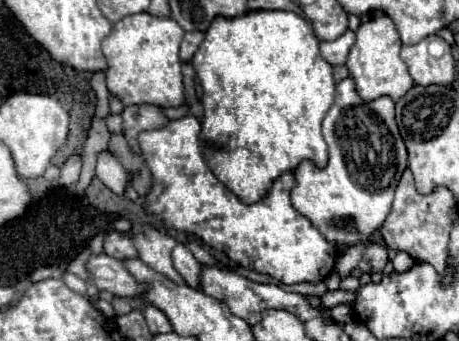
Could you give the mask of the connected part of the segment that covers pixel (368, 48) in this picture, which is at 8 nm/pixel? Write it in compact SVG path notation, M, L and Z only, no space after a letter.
M375 16L375 18L361 22L361 26L357 30L357 40L355 40L355 44L347 56L345 66L351 74L351 78L355 80L357 94L365 102L371 102L379 96L389 96L397 102L399 98L403 98L403 94L411 86L415 86L415 82L409 76L407 64L399 56L399 50L401 50L401 40L399 40L399 34L397 34L391 18Z

